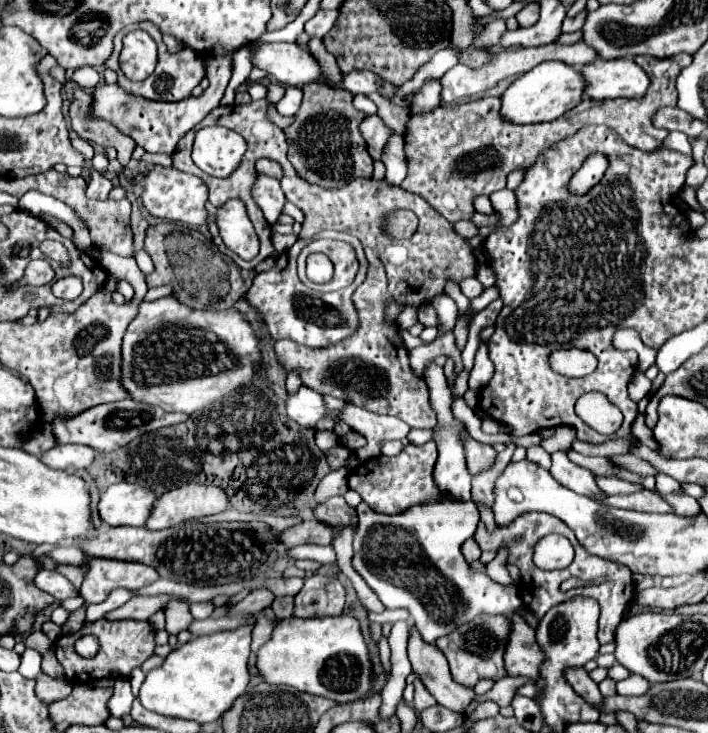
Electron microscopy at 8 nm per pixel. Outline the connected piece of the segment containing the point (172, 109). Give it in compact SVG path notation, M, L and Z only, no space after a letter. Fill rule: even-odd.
M216 49L214 57L208 59L206 71L212 71L212 81L210 81L210 87L200 97L188 97L188 99L182 99L176 103L148 101L144 97L132 97L132 93L124 93L124 89L120 89L118 83L114 83L114 85L104 83L104 85L94 87L94 91L92 91L90 115L112 123L118 131L132 137L136 141L136 145L146 149L146 153L172 153L176 149L176 143L190 129L194 129L214 107L220 105L220 99L230 81L230 75L232 75L232 53L234 51Z

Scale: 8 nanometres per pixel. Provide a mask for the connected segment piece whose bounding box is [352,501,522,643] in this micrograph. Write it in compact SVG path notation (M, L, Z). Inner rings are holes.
M360 501L356 515L358 529L354 533L352 567L362 575L362 579L378 595L386 609L408 609L412 623L418 627L426 643L434 643L438 637L452 633L454 629L470 623L482 613L500 615L506 611L516 611L522 605L516 585L500 585L492 581L484 571L474 571L460 553L462 543L474 535L480 519L480 513L472 501L462 505L448 501L440 501L436 505L416 505L398 515L376 513L364 501Z

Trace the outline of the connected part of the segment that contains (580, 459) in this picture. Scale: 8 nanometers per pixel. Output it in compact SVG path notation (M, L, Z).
M566 451L566 455L570 457L572 463L580 465L580 467L586 467L590 469L594 475L610 475L610 477L618 477L618 479L626 479L626 481L640 481L640 475L632 473L632 471L626 471L626 469L618 469L618 467L612 467L606 459L602 457L584 457L576 451Z

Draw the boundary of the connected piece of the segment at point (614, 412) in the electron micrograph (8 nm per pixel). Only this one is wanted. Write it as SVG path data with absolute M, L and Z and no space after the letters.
M586 393L576 401L576 413L591 428L601 434L612 435L622 425L622 413L608 403L602 393Z

